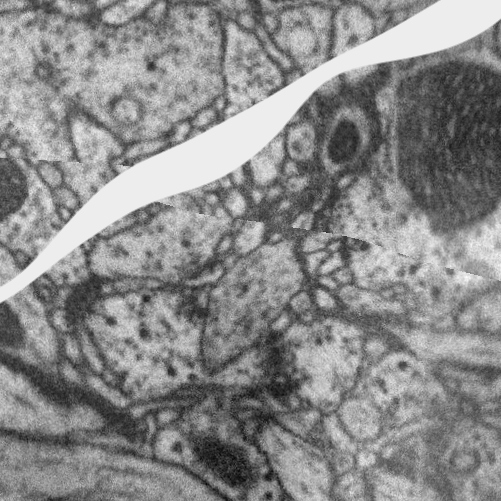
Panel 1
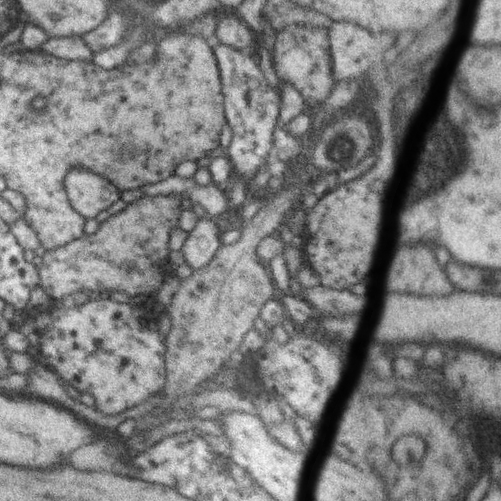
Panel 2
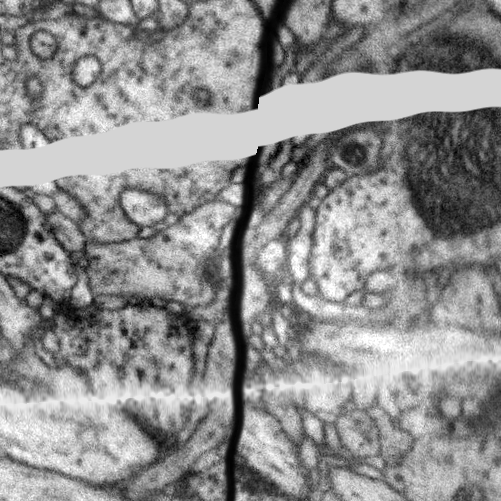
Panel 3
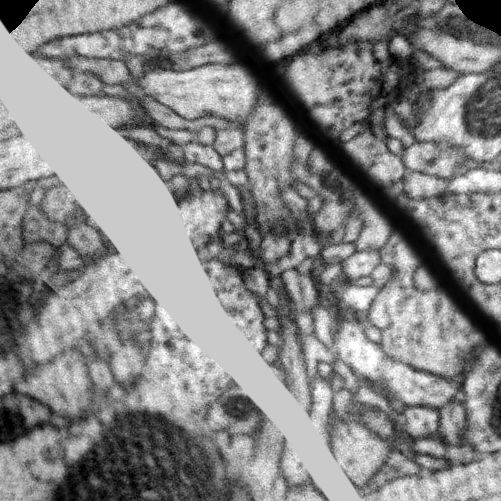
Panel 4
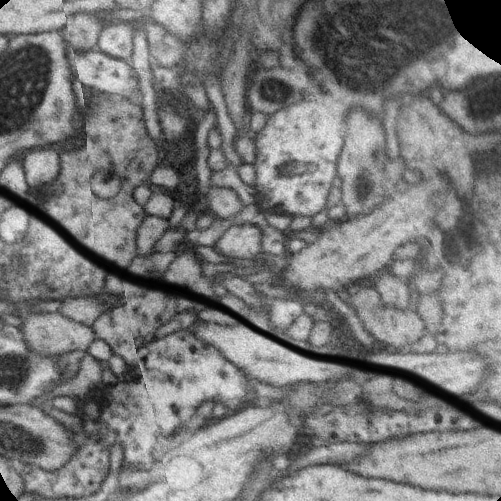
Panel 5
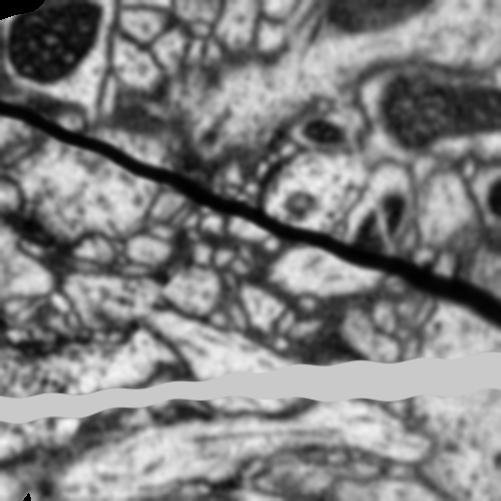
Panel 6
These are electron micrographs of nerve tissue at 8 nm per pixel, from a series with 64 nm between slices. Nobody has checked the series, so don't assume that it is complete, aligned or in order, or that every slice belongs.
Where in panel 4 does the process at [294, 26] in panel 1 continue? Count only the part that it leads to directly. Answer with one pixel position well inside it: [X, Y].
[356, 454]

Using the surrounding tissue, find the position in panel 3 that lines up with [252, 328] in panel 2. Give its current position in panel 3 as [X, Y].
[252, 336]

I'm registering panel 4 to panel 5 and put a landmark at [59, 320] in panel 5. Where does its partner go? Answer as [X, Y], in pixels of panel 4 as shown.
[436, 175]

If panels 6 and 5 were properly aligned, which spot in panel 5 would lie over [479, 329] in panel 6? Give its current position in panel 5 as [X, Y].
[486, 288]

